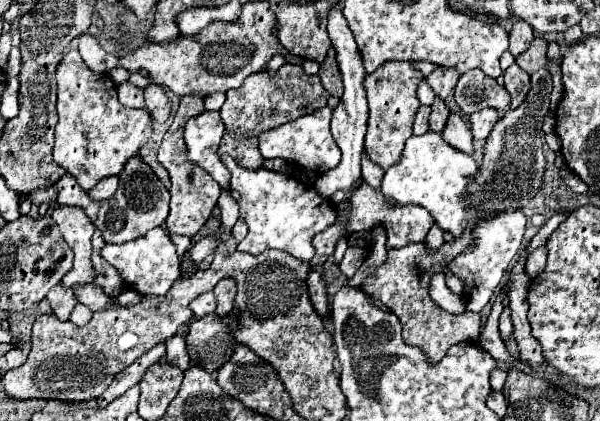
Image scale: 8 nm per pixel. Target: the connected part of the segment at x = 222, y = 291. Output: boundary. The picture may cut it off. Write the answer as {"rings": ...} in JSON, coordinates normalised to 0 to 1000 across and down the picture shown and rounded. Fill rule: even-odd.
{"rings":[[[373,660],[370,670],[363,670],[357,679],[357,698],[360,698],[360,746],[363,751],[377,751],[380,741],[387,741],[390,732],[390,703],[393,703],[393,670],[387,660]]]}

